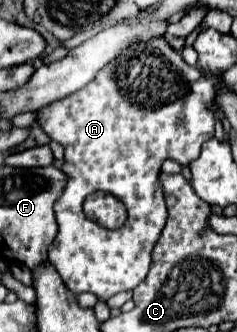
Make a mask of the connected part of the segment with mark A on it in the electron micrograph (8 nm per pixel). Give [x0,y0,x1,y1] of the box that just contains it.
[37,37,215,301]

